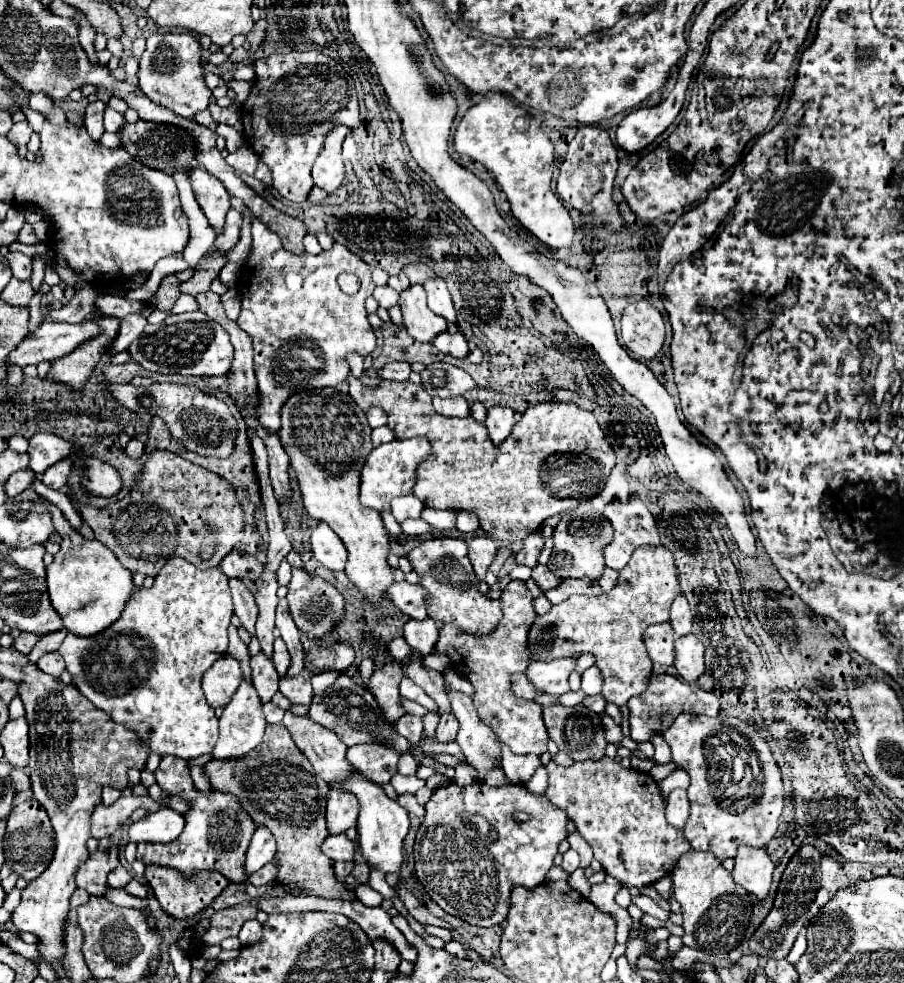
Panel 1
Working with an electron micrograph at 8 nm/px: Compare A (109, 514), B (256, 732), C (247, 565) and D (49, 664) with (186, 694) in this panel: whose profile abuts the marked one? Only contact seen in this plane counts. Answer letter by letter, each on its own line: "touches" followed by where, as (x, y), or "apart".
A: touches (187, 561)
B: touches (217, 735)
C: touches (223, 572)
D: touches (62, 658)

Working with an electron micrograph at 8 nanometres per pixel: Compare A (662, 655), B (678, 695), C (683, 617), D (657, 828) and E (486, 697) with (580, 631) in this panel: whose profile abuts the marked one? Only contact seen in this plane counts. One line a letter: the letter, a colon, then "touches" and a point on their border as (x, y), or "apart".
A: touches (644, 641)
B: touches (644, 689)
C: touches (670, 605)
D: apart
E: touches (527, 639)

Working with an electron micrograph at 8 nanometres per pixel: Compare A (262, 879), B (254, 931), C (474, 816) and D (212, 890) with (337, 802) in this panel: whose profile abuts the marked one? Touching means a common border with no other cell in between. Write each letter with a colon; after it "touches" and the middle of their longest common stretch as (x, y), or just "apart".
A: apart
B: apart
C: apart
D: apart

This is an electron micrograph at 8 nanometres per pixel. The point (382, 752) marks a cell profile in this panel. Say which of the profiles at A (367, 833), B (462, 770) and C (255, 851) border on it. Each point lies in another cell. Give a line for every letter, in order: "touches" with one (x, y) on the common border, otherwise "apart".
A: touches (369, 778)
B: apart
C: apart

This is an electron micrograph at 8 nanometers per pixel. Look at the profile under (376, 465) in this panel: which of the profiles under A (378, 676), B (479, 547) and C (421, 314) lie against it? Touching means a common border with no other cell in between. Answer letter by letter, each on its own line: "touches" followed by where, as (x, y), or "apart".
A: apart
B: apart
C: apart

